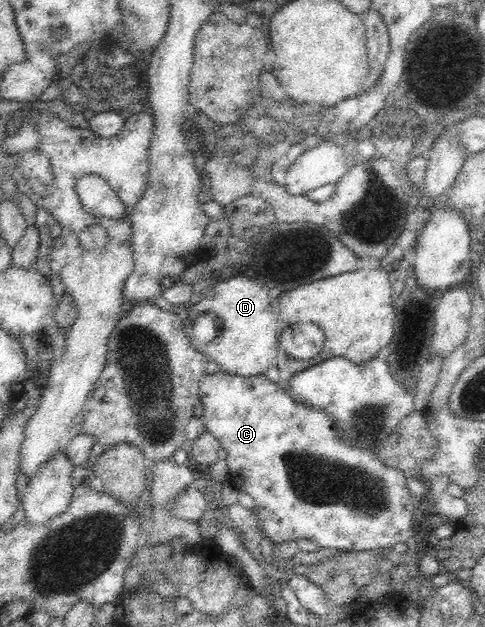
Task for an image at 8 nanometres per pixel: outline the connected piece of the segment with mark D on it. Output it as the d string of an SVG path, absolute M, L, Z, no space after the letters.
M231 276L221 282L213 282L205 298L187 310L192 325L197 323L195 316L198 314L211 313L215 317L219 334L209 342L198 340L194 334L190 342L208 361L215 361L223 372L243 377L265 374L277 355L277 313L271 306L269 289L263 285L249 277Z

